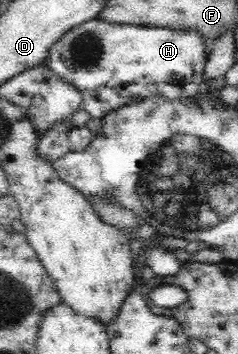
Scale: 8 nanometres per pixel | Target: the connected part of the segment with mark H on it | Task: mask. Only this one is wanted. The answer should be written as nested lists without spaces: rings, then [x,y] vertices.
[[[94,19],[81,23],[79,26],[66,30],[57,42],[54,42],[48,50],[47,58],[43,65],[46,66],[50,74],[57,79],[61,79],[65,83],[77,90],[81,95],[80,109],[88,112],[93,118],[103,118],[109,111],[115,110],[122,104],[128,103],[130,99],[142,99],[153,95],[163,95],[169,98],[194,97],[199,93],[199,86],[205,80],[205,66],[207,64],[208,54],[205,51],[207,41],[203,40],[194,30],[171,30],[155,26],[135,26],[122,25],[121,23],[107,22],[104,19]]]

